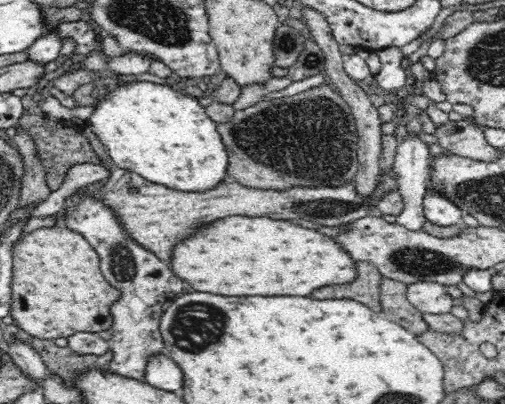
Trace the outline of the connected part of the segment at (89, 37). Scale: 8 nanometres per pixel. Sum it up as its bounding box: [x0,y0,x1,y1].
[54,20,101,65]

